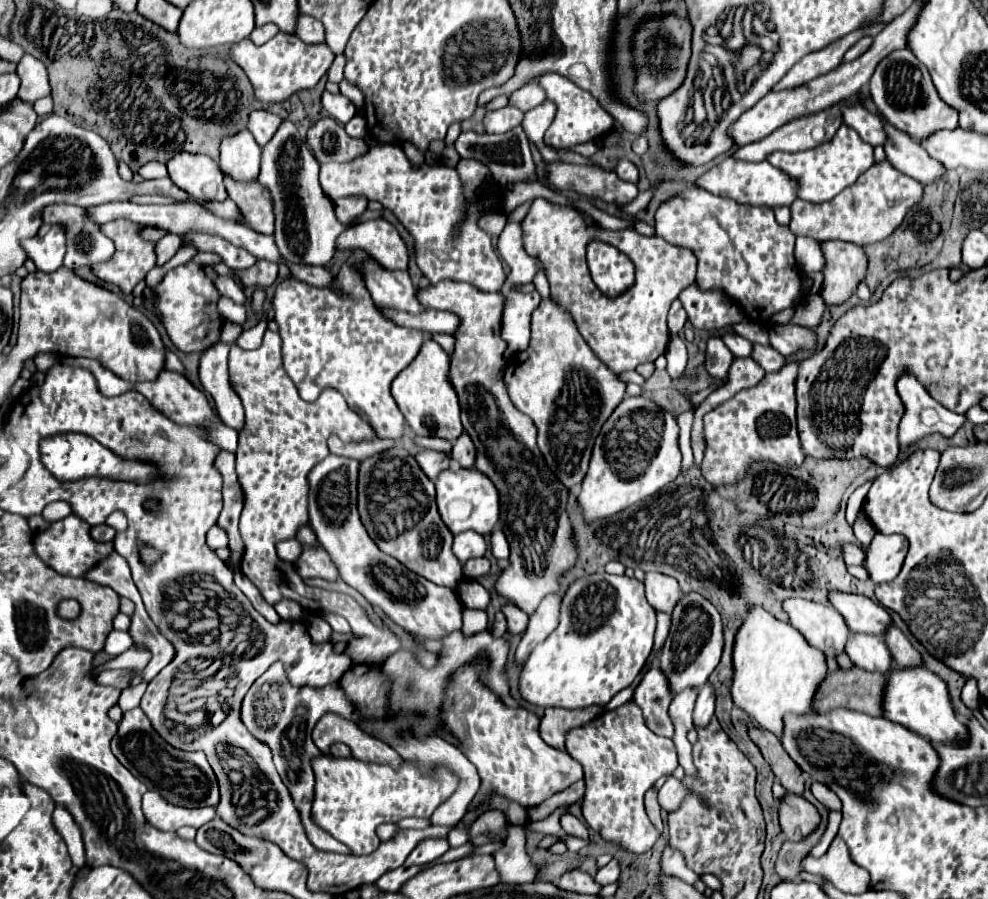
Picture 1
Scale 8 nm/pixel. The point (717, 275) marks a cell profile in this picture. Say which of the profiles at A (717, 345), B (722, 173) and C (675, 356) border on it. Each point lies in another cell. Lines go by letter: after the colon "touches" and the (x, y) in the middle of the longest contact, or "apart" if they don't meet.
A: apart
B: touches (731, 198)
C: apart

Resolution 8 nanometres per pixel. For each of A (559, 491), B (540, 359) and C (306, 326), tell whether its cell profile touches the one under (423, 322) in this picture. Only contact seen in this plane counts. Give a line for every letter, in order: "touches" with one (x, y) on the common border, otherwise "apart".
A: touches (450, 312)
B: apart
C: touches (401, 325)

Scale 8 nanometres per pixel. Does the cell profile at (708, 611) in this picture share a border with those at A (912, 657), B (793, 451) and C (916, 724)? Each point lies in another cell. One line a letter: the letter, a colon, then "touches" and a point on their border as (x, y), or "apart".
A: apart
B: apart
C: apart

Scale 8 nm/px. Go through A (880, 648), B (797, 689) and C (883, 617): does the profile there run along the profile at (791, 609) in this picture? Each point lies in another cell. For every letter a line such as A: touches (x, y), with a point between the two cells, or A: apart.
A: touches (846, 642)
B: touches (806, 639)
C: touches (842, 617)

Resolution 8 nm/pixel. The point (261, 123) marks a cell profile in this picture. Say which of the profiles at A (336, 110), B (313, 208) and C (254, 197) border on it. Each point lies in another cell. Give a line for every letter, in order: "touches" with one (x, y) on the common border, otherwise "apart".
A: apart
B: touches (274, 133)
C: apart

